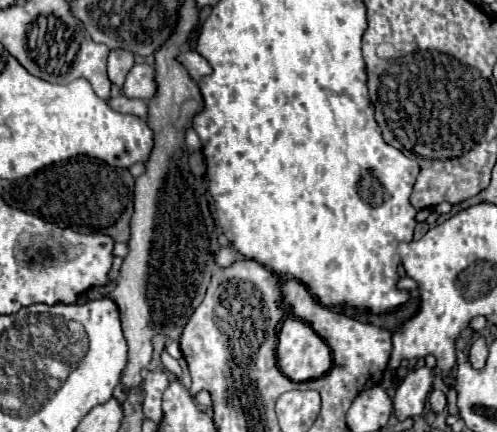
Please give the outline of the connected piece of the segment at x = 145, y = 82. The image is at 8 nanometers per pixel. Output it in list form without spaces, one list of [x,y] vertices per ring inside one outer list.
[[[135,64],[123,84],[123,92],[129,98],[149,100],[155,92],[155,70],[149,64]]]

